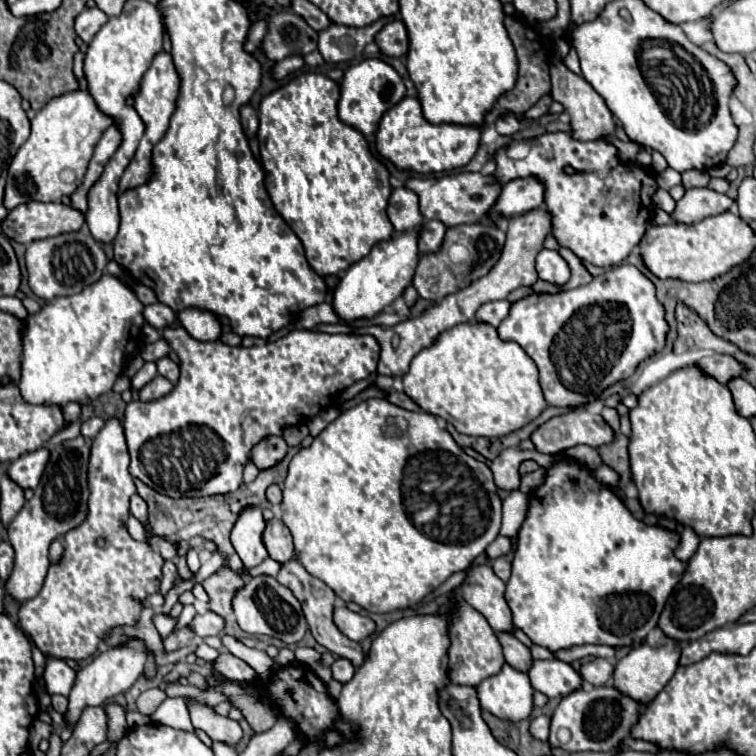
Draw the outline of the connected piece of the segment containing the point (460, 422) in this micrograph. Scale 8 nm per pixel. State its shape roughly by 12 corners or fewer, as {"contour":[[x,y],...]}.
{"contour":[[489,324],[411,360],[405,394],[467,436],[547,408],[535,362]]}

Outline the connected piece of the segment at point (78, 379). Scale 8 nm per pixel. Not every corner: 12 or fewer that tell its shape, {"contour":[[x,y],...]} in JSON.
{"contour":[[117,276],[23,320],[27,404],[85,406],[141,350]]}

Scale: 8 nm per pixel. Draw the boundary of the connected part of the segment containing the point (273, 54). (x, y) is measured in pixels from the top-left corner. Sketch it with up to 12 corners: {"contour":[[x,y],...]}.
{"contour":[[293,10],[267,18],[269,60],[307,56],[317,32]]}

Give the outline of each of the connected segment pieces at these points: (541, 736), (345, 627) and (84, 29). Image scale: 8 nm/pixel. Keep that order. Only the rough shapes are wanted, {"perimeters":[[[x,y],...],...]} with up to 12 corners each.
{"perimeters":[[[549,716],[531,720],[529,732],[535,740],[547,742]],[[347,606],[333,612],[335,626],[359,642],[375,632],[371,618],[351,612]],[[85,8],[75,18],[77,36],[89,44],[107,14]]]}

